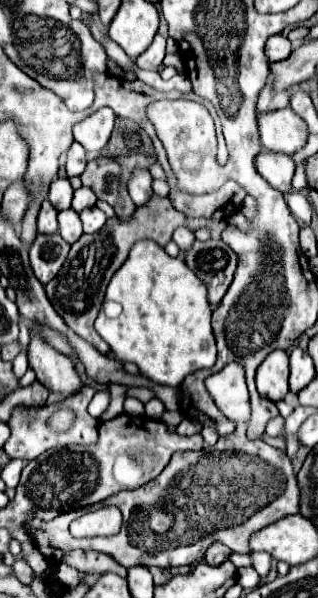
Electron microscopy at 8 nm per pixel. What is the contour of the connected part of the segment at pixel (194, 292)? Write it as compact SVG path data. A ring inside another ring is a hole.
M147 239L133 245L127 261L113 275L95 329L119 361L135 363L143 377L159 385L179 387L193 371L213 367L217 355L207 287L181 257L169 257ZM113 305L119 307L115 313L109 311Z

